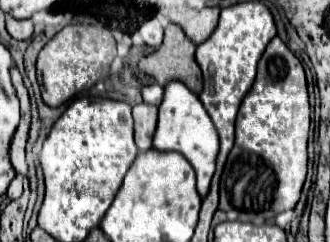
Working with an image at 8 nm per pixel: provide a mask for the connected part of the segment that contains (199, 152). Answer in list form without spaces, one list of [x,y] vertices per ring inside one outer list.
[[[168,82],[164,88],[164,102],[160,104],[160,116],[158,116],[158,128],[156,136],[152,140],[154,150],[176,150],[188,158],[188,162],[196,170],[196,180],[198,180],[198,194],[200,198],[208,196],[210,190],[210,180],[216,170],[216,156],[220,150],[220,140],[218,132],[204,110],[200,98],[190,92],[182,82]]]

